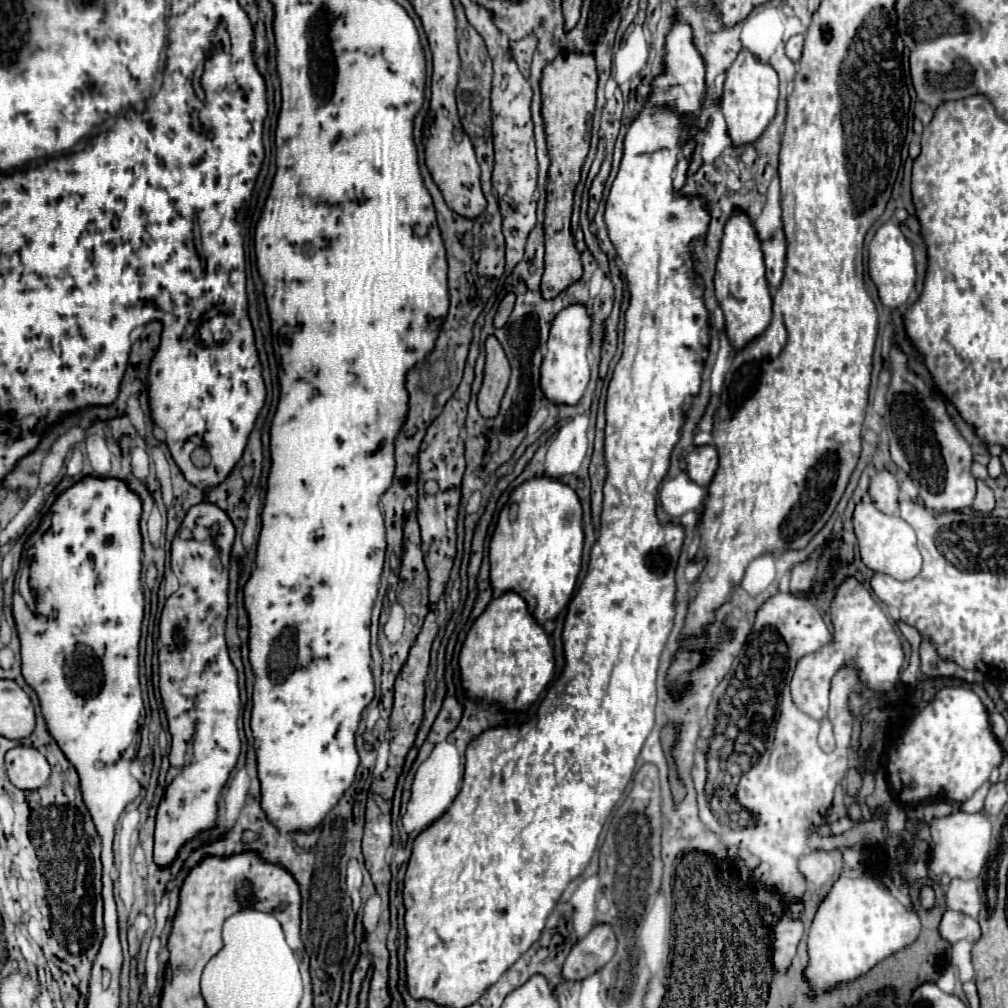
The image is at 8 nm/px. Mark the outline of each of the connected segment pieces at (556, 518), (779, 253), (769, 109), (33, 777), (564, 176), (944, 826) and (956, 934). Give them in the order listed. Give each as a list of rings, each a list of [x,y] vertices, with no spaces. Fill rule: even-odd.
[[[546,474],[534,476],[522,482],[512,490],[508,504],[500,510],[498,524],[494,536],[490,540],[490,580],[494,588],[494,596],[504,592],[520,594],[534,618],[544,624],[570,602],[576,578],[582,568],[582,546],[584,546],[584,528],[582,528],[582,504],[578,494],[558,478],[550,478]]]
[[[778,228],[776,234],[762,244],[764,262],[766,262],[766,278],[770,286],[780,286],[786,266],[786,236],[783,228]]]
[[[740,50],[738,58],[726,70],[724,94],[720,100],[720,108],[724,112],[732,142],[734,144],[756,142],[776,114],[776,100],[778,100],[778,72],[770,64],[762,64],[750,50]]]
[[[16,746],[6,752],[6,772],[20,790],[38,790],[50,778],[50,764],[44,754],[30,746]]]
[[[560,52],[554,62],[544,68],[542,74],[542,116],[546,122],[548,154],[552,158],[548,172],[548,204],[546,204],[546,270],[542,276],[542,296],[554,298],[570,284],[580,280],[582,262],[580,252],[574,246],[574,236],[570,230],[570,216],[574,204],[574,188],[580,182],[580,170],[590,148],[592,114],[596,104],[598,72],[594,54]]]
[[[956,812],[948,818],[934,820],[930,824],[932,839],[931,863],[928,863],[930,870],[935,875],[947,874],[950,878],[962,878],[962,880],[976,878],[982,866],[986,864],[986,854],[990,852],[990,832],[992,832],[992,824],[982,812],[978,814]]]
[[[946,910],[942,916],[942,922],[940,922],[940,934],[950,944],[956,944],[958,940],[976,942],[980,938],[980,926],[978,926],[978,920],[966,916],[962,912]]]

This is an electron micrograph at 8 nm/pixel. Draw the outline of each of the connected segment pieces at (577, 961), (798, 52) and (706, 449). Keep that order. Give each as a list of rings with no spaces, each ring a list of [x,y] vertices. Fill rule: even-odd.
[[[608,922],[596,924],[590,930],[590,934],[586,934],[586,938],[578,940],[572,946],[562,968],[562,976],[570,982],[588,978],[590,974],[600,970],[606,962],[610,962],[610,958],[616,954],[616,946],[618,942],[614,926]]]
[[[798,34],[798,36],[792,36],[788,42],[786,42],[786,56],[790,58],[790,60],[800,60],[800,56],[802,56],[802,44],[804,44],[804,36],[802,34]]]
[[[696,446],[686,456],[686,472],[692,482],[708,486],[718,468],[718,452],[714,446]]]

